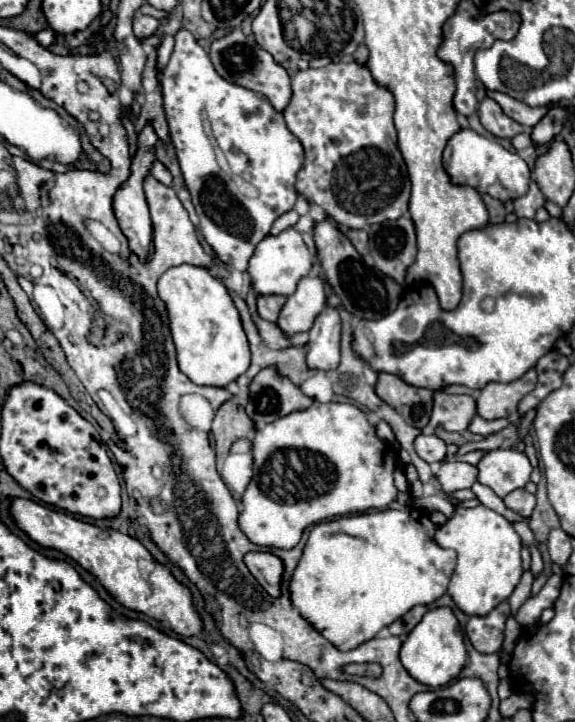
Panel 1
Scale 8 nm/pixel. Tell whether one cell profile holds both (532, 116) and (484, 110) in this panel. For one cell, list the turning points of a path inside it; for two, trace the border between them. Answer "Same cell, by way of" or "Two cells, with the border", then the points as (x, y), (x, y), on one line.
Two cells, with the border (487, 96), (495, 100), (509, 118), (522, 124), (527, 129)

